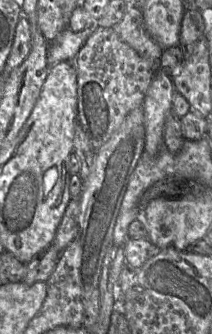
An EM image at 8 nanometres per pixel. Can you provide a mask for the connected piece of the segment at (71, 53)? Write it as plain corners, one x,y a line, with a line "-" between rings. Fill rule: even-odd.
90,26
80,32
65,29
48,45
47,63
49,68
61,61
70,61
74,64
78,52
93,33
93,30
94,26

